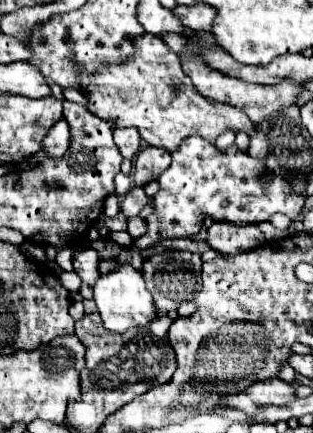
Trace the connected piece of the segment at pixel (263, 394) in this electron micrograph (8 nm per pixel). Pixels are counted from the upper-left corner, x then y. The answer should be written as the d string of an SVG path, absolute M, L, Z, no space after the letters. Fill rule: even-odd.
M270 379L264 383L256 383L250 389L244 391L254 403L258 405L286 405L290 401L296 401L296 391L290 383L284 383L282 379Z

